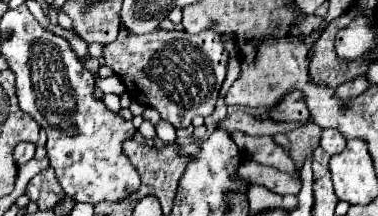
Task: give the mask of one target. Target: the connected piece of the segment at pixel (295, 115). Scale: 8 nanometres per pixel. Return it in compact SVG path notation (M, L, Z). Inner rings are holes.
M295 91L279 103L279 107L269 111L269 117L273 121L283 121L283 123L297 123L297 121L307 121L309 119L309 109L305 101L301 99L301 93Z

